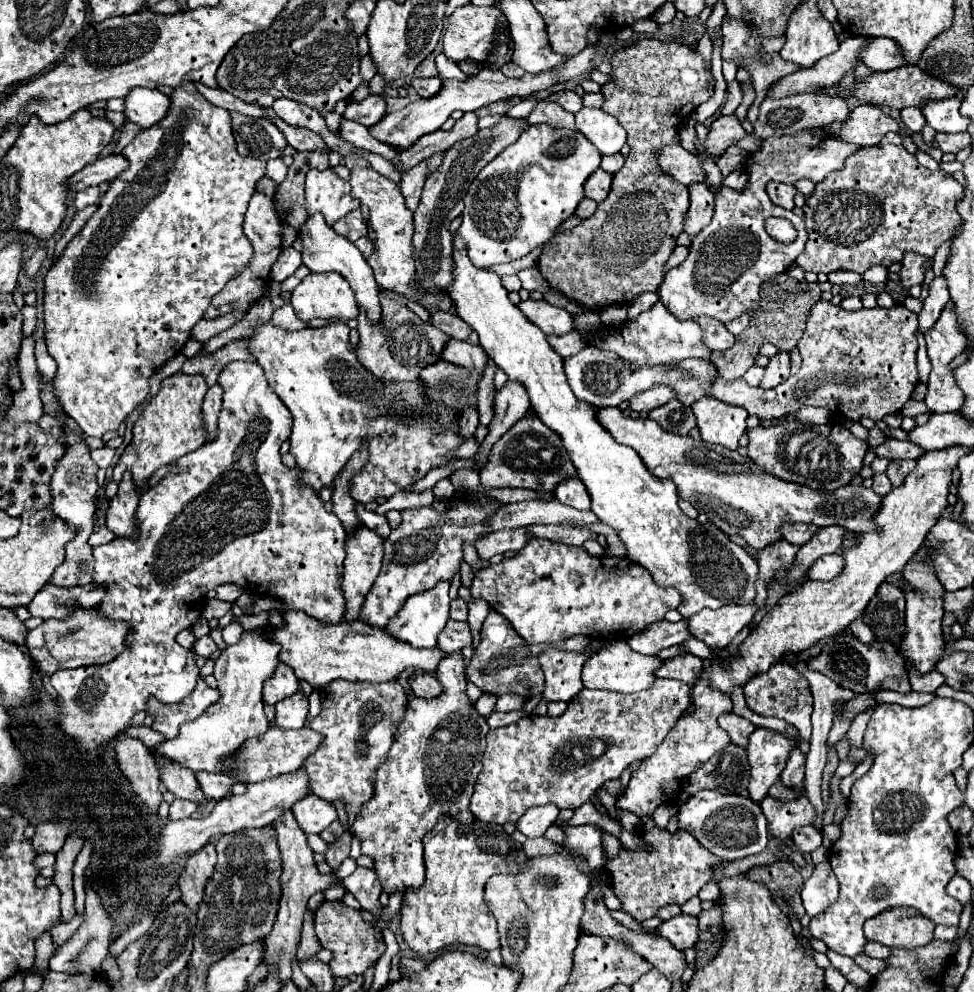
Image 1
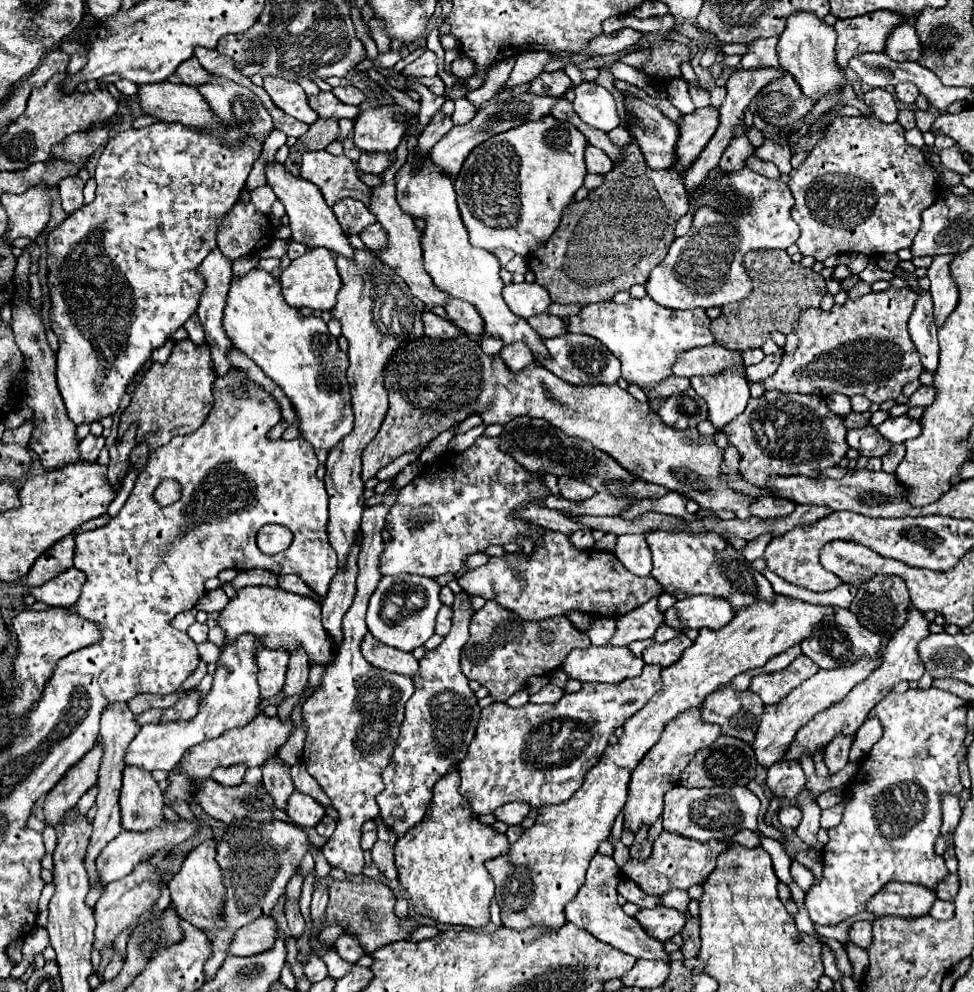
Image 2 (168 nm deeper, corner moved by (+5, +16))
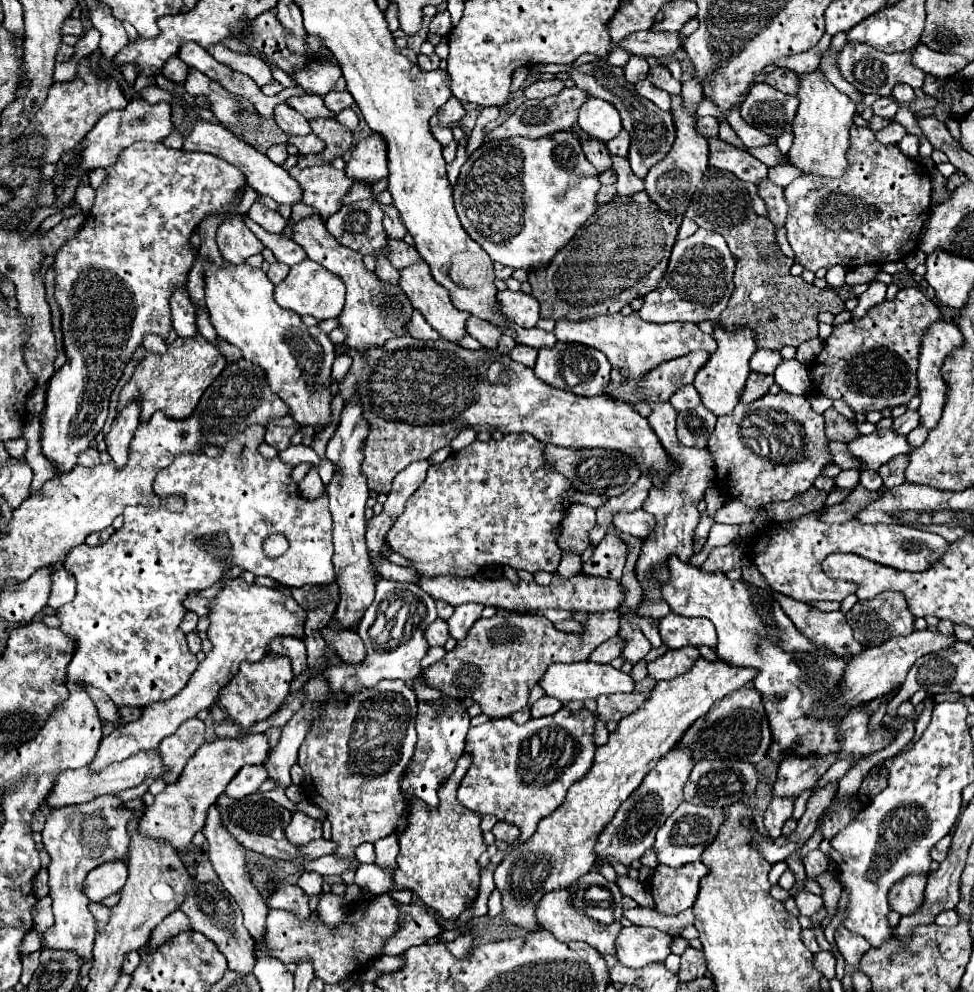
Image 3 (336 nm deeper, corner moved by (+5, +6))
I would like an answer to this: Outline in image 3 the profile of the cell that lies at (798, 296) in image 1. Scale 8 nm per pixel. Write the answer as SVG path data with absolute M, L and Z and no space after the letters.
M711 166L703 174L697 194L693 194L693 202L689 204L687 218L695 220L701 228L719 232L725 242L729 244L731 254L735 256L735 290L731 294L729 306L725 308L725 314L721 314L719 324L725 328L737 328L737 326L753 326L757 330L757 344L759 348L769 348L769 350L781 350L783 346L799 346L801 342L807 342L817 336L817 320L815 316L819 312L831 312L833 316L841 314L845 310L843 300L835 294L833 288L817 288L809 282L805 282L801 276L791 276L789 268L793 266L793 258L785 256L781 248L775 242L775 226L767 220L755 214L753 202L747 190L747 184L741 182L737 176L729 174L727 170L713 170Z

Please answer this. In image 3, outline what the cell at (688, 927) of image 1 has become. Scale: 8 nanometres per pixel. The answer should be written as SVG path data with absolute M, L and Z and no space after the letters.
M629 926L621 928L617 940L615 940L615 958L619 964L627 968L643 968L651 962L661 962L671 954L671 936L657 930L657 928L645 928L645 926Z

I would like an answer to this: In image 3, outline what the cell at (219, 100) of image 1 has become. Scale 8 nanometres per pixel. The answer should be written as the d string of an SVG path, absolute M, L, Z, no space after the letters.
M177 56L169 58L169 62L165 62L165 66L163 66L163 74L165 74L171 82L177 82L177 84L185 82L187 70L189 70L189 66L187 66L185 62L181 62Z

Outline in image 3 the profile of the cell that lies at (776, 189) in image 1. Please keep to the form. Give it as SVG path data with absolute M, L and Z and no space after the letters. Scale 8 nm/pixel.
M707 138L707 144L709 144L709 166L729 170L739 180L753 184L759 184L761 180L767 178L767 166L749 152L729 146L719 138Z

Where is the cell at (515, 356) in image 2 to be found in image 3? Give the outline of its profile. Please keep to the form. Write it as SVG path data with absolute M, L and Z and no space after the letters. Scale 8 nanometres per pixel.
M515 346L513 348L513 352L509 354L515 362L521 362L521 364L525 364L525 366L529 366L529 368L533 368L533 362L535 362L535 358L537 358L537 350L535 348L531 348L531 346Z

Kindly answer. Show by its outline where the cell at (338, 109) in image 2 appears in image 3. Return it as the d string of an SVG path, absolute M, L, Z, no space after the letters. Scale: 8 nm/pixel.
M303 94L303 96L291 96L285 100L285 104L289 104L291 108L295 108L299 114L303 114L307 120L313 120L313 118L329 118L329 116L335 116L331 114L331 110L325 110L325 104L323 104L323 98L321 96L315 96L315 94Z

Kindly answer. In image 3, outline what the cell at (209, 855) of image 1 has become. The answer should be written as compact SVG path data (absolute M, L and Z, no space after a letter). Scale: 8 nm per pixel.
M203 860L195 866L195 882L191 886L189 898L183 902L181 910L189 916L191 928L195 932L205 934L209 940L213 940L219 948L219 952L227 958L229 970L235 970L239 974L251 974L255 964L255 942L251 934L243 926L241 910L233 898L229 898L229 892L221 886L221 880L217 878L213 866L209 860Z

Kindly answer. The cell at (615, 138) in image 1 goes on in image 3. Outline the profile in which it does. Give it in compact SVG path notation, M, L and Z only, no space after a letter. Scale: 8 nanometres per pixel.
M589 98L579 110L579 128L589 136L609 142L621 132L621 116L617 108L601 98Z

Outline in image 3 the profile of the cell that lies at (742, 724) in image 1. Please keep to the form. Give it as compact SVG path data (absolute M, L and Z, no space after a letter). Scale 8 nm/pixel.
M741 688L717 700L711 706L709 714L697 718L677 744L691 752L693 762L723 758L723 760L745 760L757 764L765 758L765 750L769 750L769 738L771 738L769 722L765 718L761 694L757 694L757 690L753 688Z

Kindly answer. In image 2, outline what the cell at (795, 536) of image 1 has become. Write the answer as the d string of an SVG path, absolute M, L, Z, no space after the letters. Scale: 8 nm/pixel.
M765 496L759 498L757 502L751 504L751 514L757 518L781 518L787 516L795 510L795 504L785 498L775 498L775 496Z

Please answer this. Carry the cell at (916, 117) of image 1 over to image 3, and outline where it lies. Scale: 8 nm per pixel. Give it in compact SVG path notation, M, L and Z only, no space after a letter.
M897 84L897 86L893 88L893 92L891 92L891 94L897 98L897 102L899 102L899 104L909 104L909 102L913 102L913 100L915 100L913 90L911 90L909 86L905 86L905 84Z

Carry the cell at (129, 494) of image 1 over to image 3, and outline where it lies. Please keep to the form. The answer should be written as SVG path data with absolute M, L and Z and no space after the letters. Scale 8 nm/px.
M131 402L127 404L113 420L111 432L105 436L107 442L107 452L111 454L113 462L121 468L127 464L127 454L129 454L129 444L133 438L135 428L139 426L139 414L141 414L141 404Z

